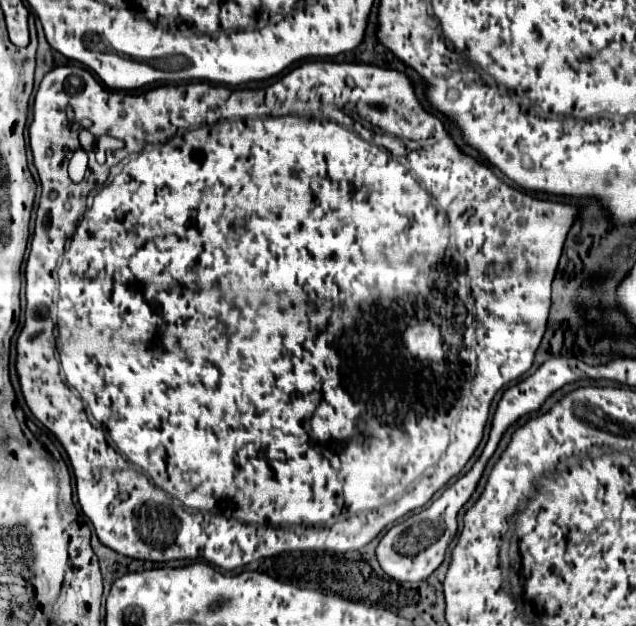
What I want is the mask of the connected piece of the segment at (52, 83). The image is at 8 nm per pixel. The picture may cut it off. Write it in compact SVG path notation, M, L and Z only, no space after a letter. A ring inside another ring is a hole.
M306 61L298 67L294 67L292 71L288 71L286 75L282 75L272 85L262 87L262 89L234 89L234 87L212 85L212 83L180 83L180 85L152 87L144 93L112 91L112 89L104 87L96 77L92 77L92 73L84 67L76 67L76 65L54 67L50 73L44 75L44 79L38 87L38 93L36 93L34 121L30 125L30 149L32 149L34 165L36 165L40 181L42 181L42 195L40 195L40 207L38 207L38 215L36 215L32 249L30 249L28 263L26 263L26 315L24 315L26 319L24 319L22 333L18 337L16 369L18 369L18 375L20 375L22 393L24 393L26 405L34 413L34 417L38 421L42 421L58 437L58 441L66 449L66 453L72 461L72 467L74 467L76 491L78 491L78 501L80 501L82 513L92 521L98 539L106 547L114 549L120 555L126 555L126 557L132 557L132 559L142 559L142 561L156 561L156 563L172 561L172 559L206 559L212 565L218 565L226 571L232 571L232 569L244 567L252 561L284 552L334 551L334 553L345 553L347 551L358 551L364 545L368 545L386 525L398 521L408 511L426 505L432 499L432 495L440 487L444 487L444 481L432 481L432 477L452 479L454 475L458 475L462 471L462 467L468 463L468 459L472 457L478 443L482 441L482 431L484 431L484 425L486 425L486 419L488 419L488 413L490 413L490 403L492 403L496 391L500 391L510 381L522 377L532 367L534 353L540 347L540 341L542 341L544 331L546 331L548 311L550 311L550 285L552 285L554 275L556 275L556 267L558 267L558 261L560 261L560 255L562 255L562 245L564 245L566 233L568 233L568 229L570 229L570 225L576 217L576 207L530 197L528 193L518 191L518 189L502 183L486 165L480 165L472 157L464 155L454 145L452 137L446 133L442 119L428 113L422 107L422 103L416 99L412 83L404 73L394 71L394 69L374 67L374 65L362 65L362 63L358 65L358 63L334 63L334 61ZM82 117L88 117L90 121L102 119L100 133L114 133L118 139L120 137L124 139L128 135L140 135L140 143L148 145L136 159L132 159L122 169L122 173L118 177L114 177L114 181L106 189L96 193L94 205L90 209L86 207L86 191L68 177L68 165L64 161L64 155L68 151L66 145L78 143L78 129L74 127L74 123L80 121ZM368 127L374 135L370 141L360 135L360 131L368 129ZM152 227L160 227L160 241L158 241L158 235L152 235L152 231L150 231ZM312 267L316 267L314 271L326 283L324 285L314 283L312 287L316 289L318 295L310 297L310 291L308 291L310 285L306 285L306 281L310 277ZM274 271L280 271L282 277L290 275L294 279L294 283L302 283L302 293L304 291L308 291L308 293L302 295L302 297L292 297L288 293L280 295L278 291L266 291L264 287L256 289L258 283L272 283ZM332 285L338 287L338 291L330 293ZM468 329L474 329L474 335L476 335L476 357L472 357L472 349L468 349ZM468 381L472 381L472 395L470 395L468 401L464 401L464 397L468 397ZM88 411L90 411L94 421L88 417Z

